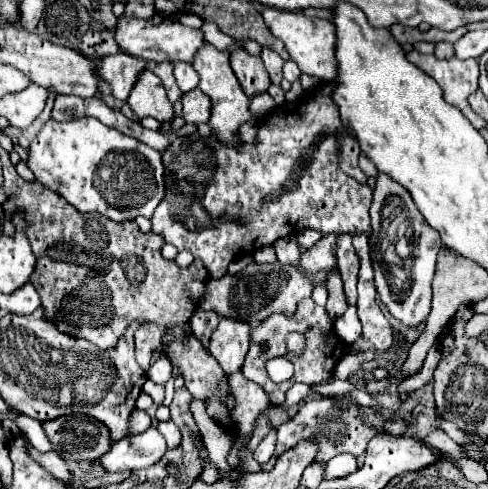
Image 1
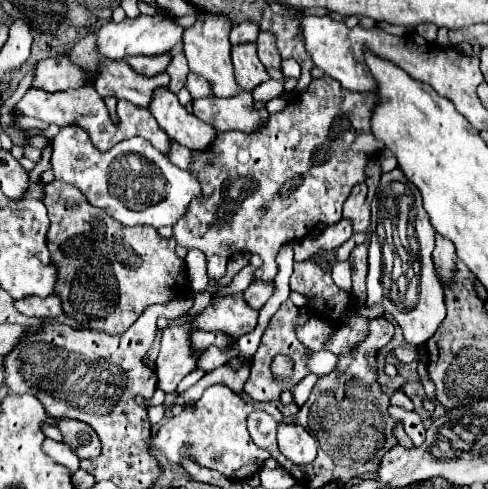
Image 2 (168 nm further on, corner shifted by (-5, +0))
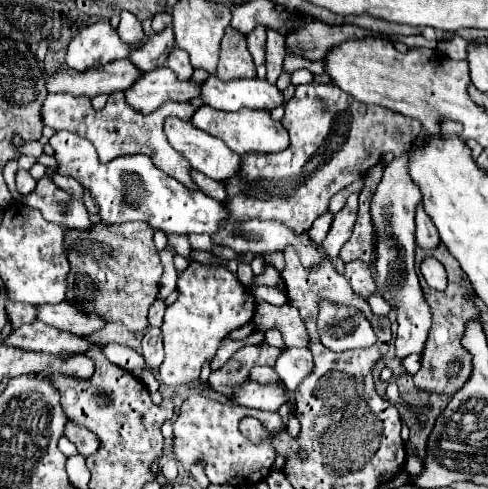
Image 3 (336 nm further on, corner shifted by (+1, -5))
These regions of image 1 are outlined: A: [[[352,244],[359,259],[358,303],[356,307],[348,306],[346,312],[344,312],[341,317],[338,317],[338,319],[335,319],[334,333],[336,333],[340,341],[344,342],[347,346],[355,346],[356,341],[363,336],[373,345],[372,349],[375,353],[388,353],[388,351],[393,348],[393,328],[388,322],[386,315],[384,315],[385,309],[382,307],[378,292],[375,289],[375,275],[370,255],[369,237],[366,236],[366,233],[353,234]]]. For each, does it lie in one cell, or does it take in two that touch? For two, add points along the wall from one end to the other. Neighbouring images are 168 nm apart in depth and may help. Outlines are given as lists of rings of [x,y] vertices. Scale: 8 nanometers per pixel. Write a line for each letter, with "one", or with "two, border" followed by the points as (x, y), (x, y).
A: two, border (356, 307), (356, 314), (362, 327), (362, 335)

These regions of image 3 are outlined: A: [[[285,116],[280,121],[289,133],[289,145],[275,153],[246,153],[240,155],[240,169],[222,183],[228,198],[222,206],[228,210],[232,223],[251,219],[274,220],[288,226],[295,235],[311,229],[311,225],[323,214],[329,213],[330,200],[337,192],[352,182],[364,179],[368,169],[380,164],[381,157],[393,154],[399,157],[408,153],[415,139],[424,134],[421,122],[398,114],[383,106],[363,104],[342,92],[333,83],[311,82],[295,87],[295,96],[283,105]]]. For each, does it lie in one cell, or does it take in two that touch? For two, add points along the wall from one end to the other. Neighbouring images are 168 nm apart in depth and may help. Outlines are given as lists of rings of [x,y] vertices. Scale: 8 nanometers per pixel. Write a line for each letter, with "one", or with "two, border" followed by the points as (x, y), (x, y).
A: one

